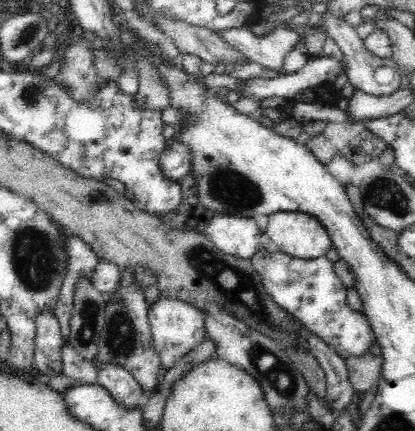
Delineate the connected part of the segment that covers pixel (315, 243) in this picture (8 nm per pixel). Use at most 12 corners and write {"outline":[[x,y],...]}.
{"outline":[[278,212],[266,238],[285,255],[314,260],[332,248],[316,217]]}

